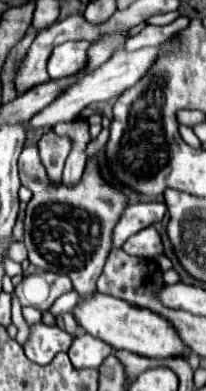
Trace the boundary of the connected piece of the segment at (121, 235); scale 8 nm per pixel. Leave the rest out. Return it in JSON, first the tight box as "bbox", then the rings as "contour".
{"bbox":[112,202,166,248],"contour":[[[140,202],[134,206],[128,206],[124,214],[120,216],[118,224],[114,226],[112,232],[112,248],[122,248],[122,244],[140,232],[146,226],[152,226],[160,222],[166,214],[166,204],[160,202]]]}

